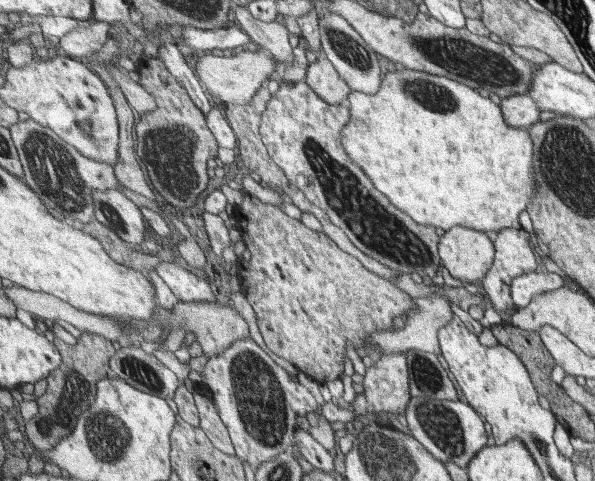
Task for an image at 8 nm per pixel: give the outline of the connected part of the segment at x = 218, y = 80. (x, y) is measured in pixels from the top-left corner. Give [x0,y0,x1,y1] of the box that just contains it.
[197,46,279,106]

